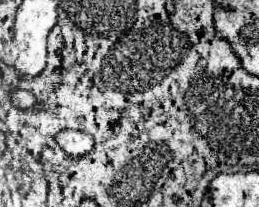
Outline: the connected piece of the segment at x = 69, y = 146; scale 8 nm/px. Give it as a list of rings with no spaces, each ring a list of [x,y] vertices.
[[[61,130],[61,132],[55,134],[55,140],[57,140],[59,148],[71,158],[79,158],[79,156],[93,150],[93,138],[89,134],[85,134],[85,132]]]

